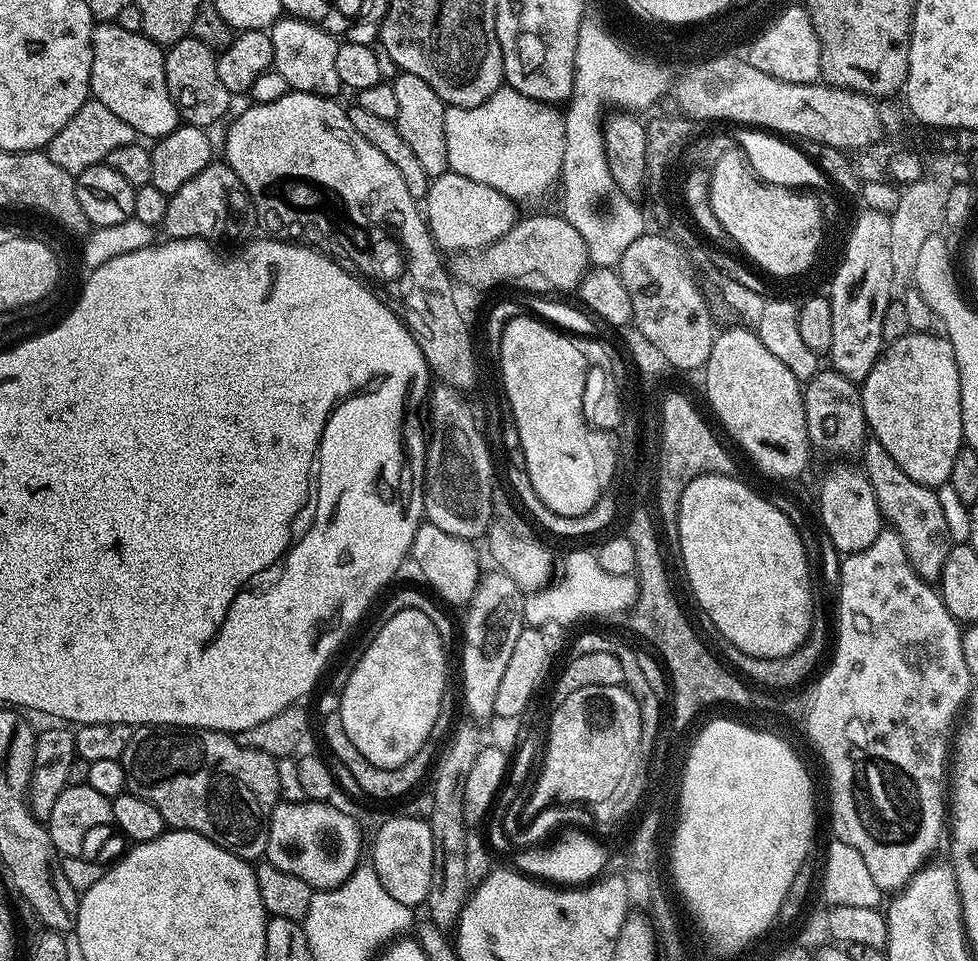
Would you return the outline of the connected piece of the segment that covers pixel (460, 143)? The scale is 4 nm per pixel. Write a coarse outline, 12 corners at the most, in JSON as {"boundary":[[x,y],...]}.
{"boundary":[[502,86],[445,107],[451,171],[532,200],[560,179],[564,117]]}

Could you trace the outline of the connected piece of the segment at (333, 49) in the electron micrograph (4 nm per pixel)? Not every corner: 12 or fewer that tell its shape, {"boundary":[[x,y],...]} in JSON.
{"boundary":[[285,15],[270,29],[289,89],[335,97],[338,40]]}

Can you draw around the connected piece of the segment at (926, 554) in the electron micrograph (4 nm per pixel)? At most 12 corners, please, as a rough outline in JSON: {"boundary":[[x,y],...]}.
{"boundary":[[874,438],[862,471],[917,574],[939,581],[950,541],[936,492]]}

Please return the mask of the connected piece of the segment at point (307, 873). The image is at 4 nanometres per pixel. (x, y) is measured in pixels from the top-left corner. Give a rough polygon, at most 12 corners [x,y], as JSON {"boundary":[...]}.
{"boundary":[[277,803],[267,863],[313,890],[361,863],[360,828],[335,803]]}

